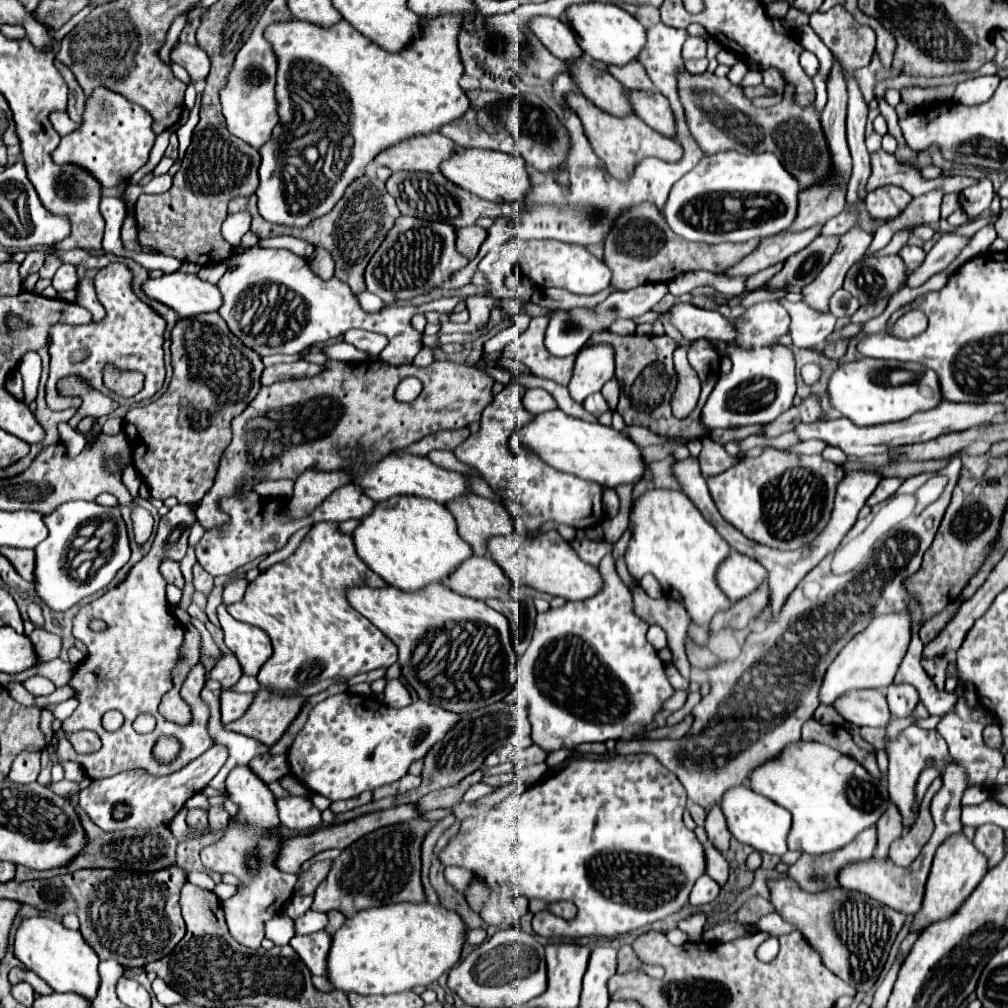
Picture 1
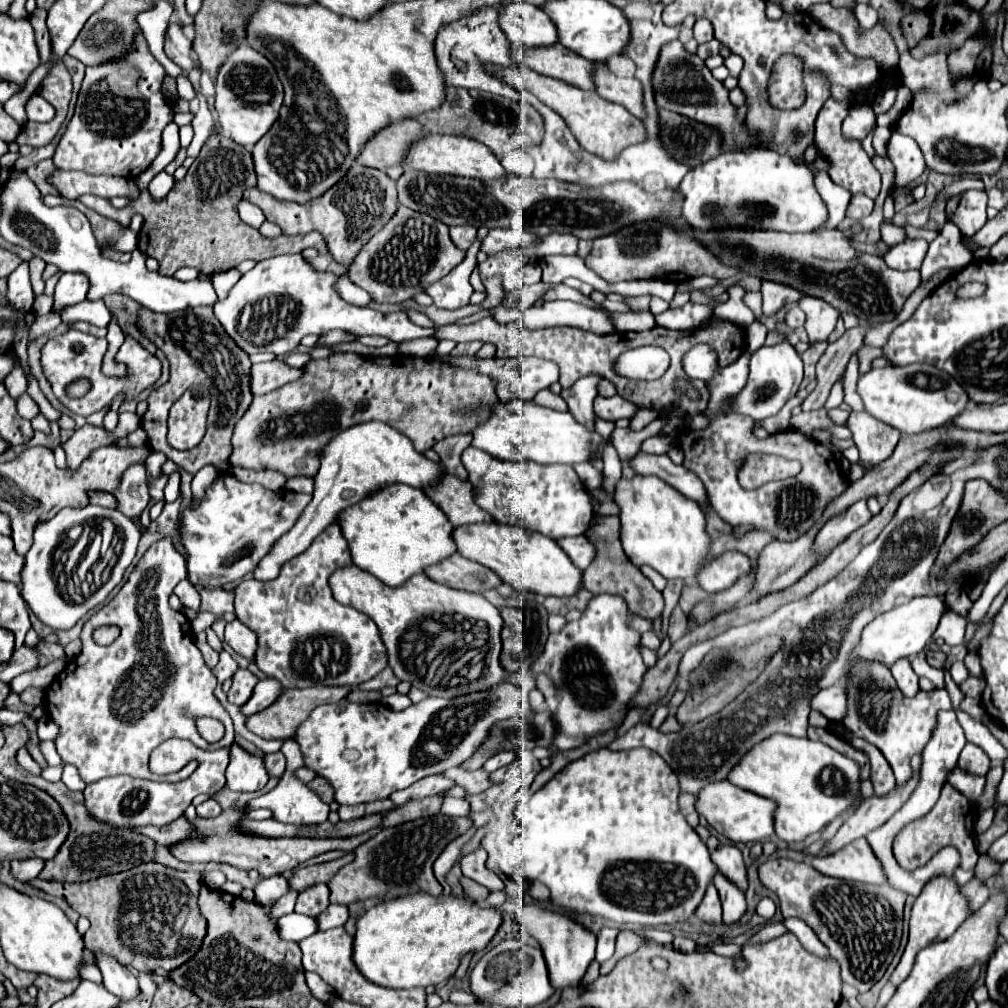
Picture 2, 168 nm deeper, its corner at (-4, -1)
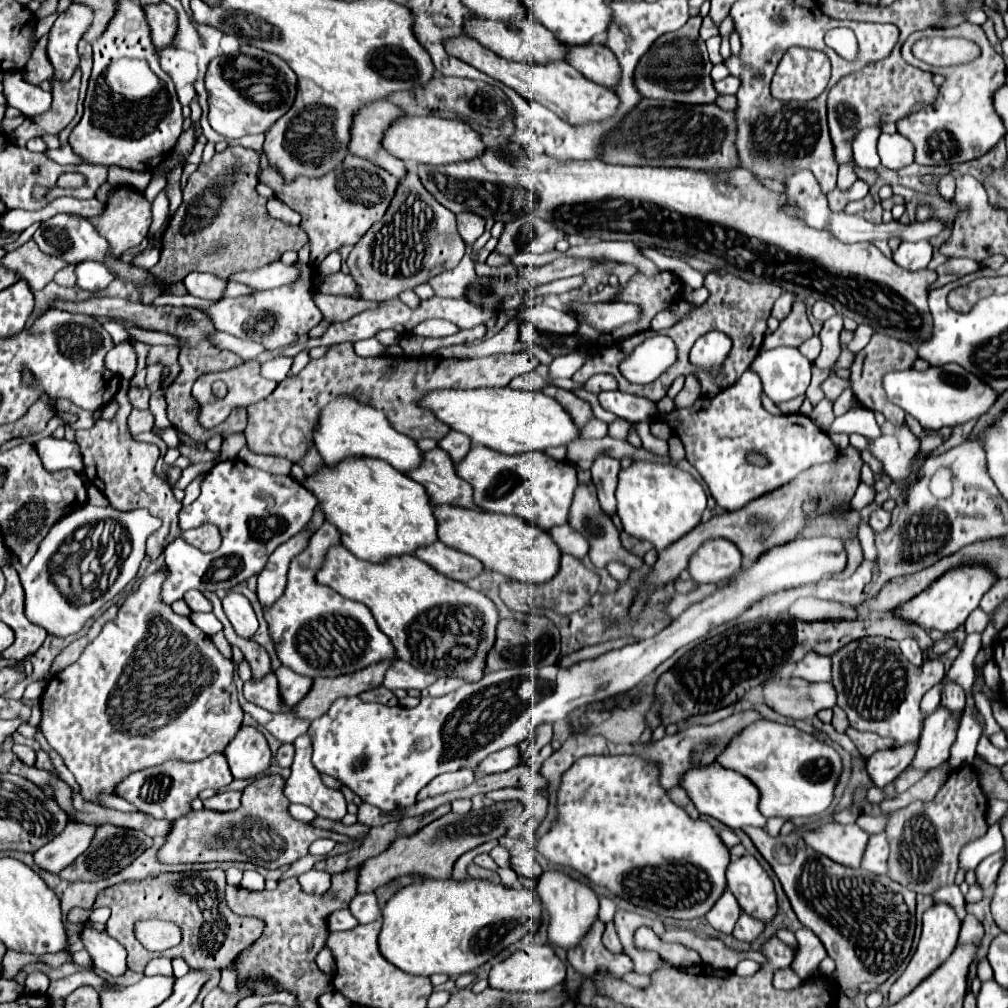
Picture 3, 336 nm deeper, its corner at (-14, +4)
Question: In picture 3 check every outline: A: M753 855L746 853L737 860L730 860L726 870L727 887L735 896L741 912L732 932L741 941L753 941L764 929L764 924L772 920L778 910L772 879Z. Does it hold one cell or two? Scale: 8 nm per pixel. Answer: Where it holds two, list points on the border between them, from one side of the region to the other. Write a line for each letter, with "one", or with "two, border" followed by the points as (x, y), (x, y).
A: two, border (742, 911), (753, 914), (764, 923)

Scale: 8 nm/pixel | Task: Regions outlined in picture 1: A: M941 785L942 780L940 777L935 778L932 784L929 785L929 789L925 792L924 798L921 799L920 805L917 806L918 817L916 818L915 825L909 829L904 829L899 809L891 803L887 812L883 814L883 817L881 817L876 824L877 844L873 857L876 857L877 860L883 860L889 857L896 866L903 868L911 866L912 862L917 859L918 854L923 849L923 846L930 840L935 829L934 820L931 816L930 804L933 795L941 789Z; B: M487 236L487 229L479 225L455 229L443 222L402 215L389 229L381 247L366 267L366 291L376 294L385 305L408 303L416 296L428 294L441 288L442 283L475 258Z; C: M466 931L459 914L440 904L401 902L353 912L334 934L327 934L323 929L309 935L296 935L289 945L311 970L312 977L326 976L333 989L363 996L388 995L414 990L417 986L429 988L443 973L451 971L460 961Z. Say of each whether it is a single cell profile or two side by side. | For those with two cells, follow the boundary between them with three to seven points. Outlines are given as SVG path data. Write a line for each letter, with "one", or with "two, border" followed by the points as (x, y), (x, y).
A: two, border (905, 830), (890, 844), (888, 856)
B: two, border (456, 229), (455, 248), (465, 258), (469, 259)
C: two, border (332, 935), (325, 959), (326, 975)

